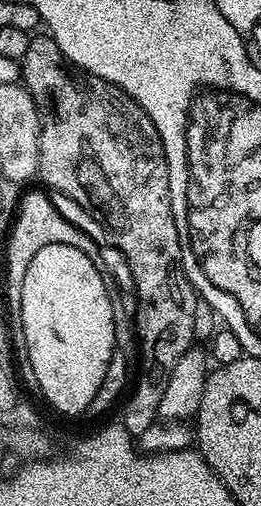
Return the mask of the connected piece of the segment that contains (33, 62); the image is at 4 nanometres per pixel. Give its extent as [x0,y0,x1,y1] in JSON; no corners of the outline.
[20,34,200,437]

